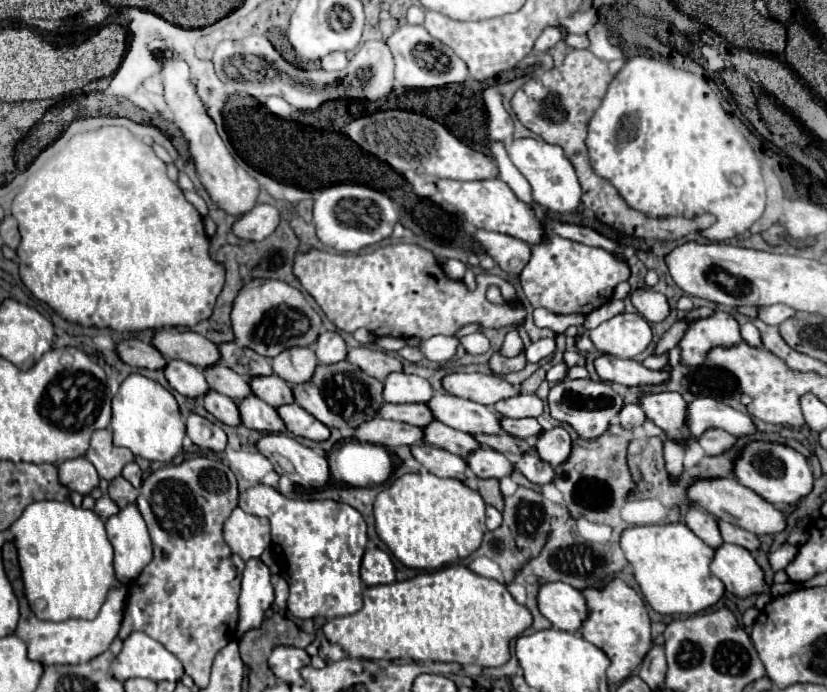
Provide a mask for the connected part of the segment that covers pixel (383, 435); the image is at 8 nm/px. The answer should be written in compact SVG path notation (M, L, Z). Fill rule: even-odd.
M376 416L374 420L366 420L366 424L360 424L354 430L354 438L360 442L382 444L384 448L394 448L402 444L412 446L414 442L422 440L422 428Z

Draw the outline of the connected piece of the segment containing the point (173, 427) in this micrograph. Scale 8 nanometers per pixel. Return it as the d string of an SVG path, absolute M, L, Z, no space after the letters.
M130 374L120 384L118 394L112 398L110 428L114 432L114 444L126 446L134 456L146 458L150 462L170 462L180 452L182 440L186 436L184 418L172 392L140 374Z

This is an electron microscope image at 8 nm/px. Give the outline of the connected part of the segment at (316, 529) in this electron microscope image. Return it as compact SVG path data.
M258 484L248 488L244 494L240 494L240 502L238 506L244 512L252 512L254 516L266 516L270 520L271 531L271 549L276 556L277 563L280 566L280 575L290 584L290 596L288 596L288 610L294 618L336 618L336 616L346 616L346 614L354 614L362 608L362 580L360 580L360 564L362 564L362 556L364 556L364 548L366 548L366 522L362 518L362 514L358 510L354 510L348 504L336 502L336 500L294 500L276 492L270 486Z

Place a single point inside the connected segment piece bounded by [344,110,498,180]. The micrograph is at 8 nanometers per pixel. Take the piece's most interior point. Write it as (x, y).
(407, 141)

